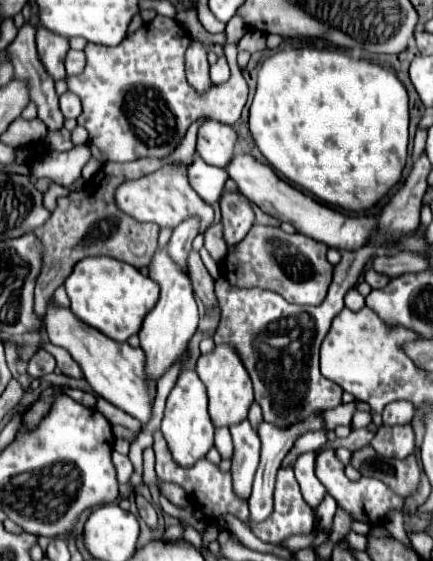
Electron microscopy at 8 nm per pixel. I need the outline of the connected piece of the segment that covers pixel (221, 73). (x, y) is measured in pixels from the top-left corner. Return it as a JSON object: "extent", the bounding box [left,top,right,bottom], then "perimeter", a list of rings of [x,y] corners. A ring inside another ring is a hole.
{"extent":[210,56,230,84],"perimeter":[[[222,56],[222,58],[218,58],[216,64],[210,66],[210,80],[212,80],[214,84],[222,84],[222,82],[226,82],[228,78],[230,78],[230,68],[228,68],[226,58]]]}

